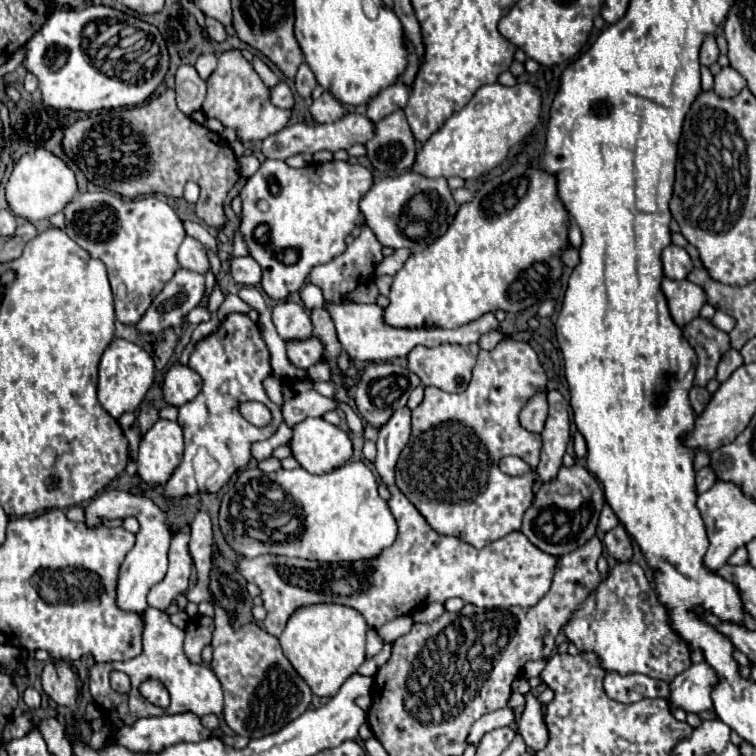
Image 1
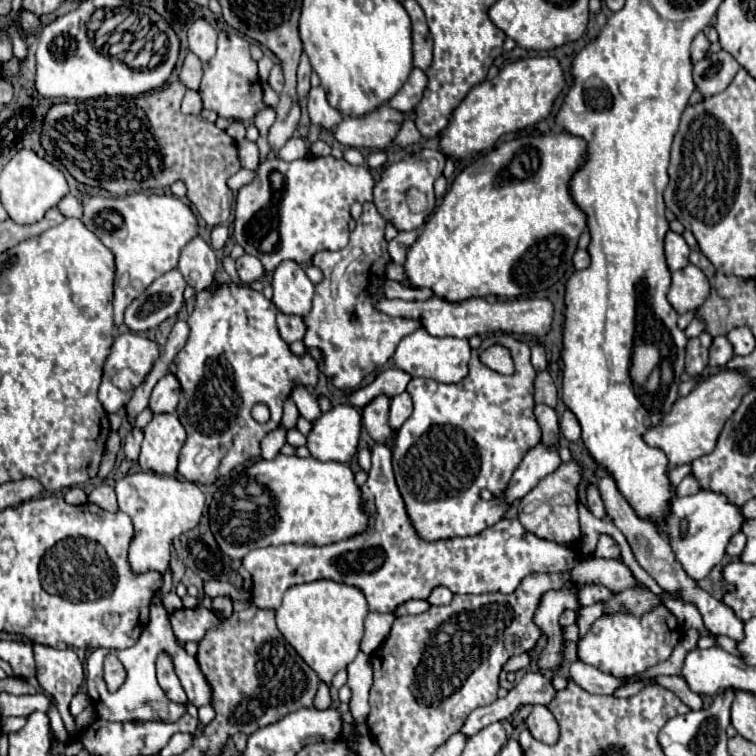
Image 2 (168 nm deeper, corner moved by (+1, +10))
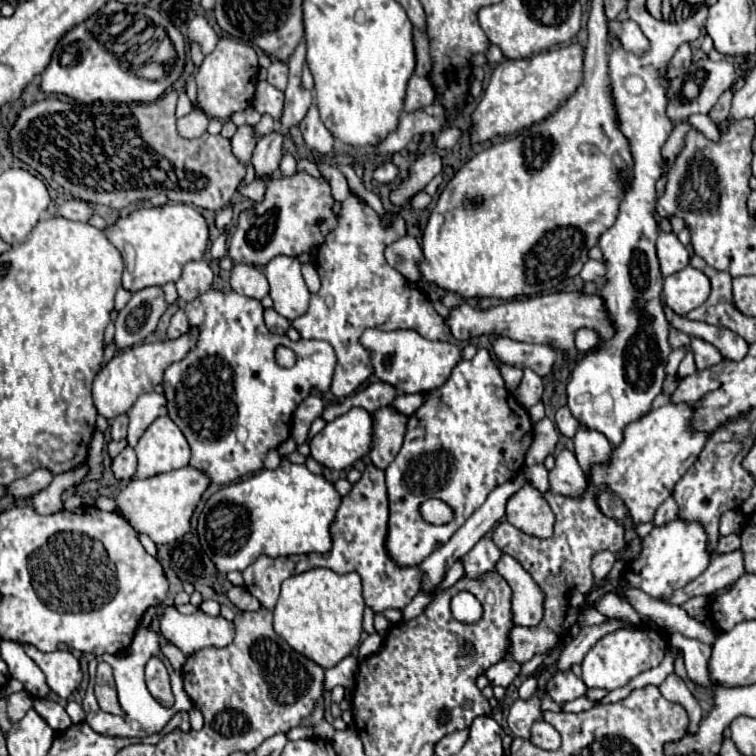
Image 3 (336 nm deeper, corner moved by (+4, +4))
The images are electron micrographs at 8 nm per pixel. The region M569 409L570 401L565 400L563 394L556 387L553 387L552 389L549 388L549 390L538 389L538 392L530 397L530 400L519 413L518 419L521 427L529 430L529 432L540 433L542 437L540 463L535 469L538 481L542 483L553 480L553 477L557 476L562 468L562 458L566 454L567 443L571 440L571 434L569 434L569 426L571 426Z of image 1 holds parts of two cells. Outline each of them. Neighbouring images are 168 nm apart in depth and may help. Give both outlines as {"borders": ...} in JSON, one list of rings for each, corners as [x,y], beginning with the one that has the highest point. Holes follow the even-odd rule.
{"borders":[[[[556,387],[549,388],[547,394],[548,418],[544,430],[540,432],[542,437],[542,449],[540,463],[535,471],[538,481],[553,480],[562,468],[562,458],[566,454],[567,443],[570,442],[569,426],[570,401],[565,400],[563,394]]],[[[540,390],[530,397],[520,411],[518,419],[521,427],[529,432],[540,433],[544,430],[548,418],[548,390]]]]}

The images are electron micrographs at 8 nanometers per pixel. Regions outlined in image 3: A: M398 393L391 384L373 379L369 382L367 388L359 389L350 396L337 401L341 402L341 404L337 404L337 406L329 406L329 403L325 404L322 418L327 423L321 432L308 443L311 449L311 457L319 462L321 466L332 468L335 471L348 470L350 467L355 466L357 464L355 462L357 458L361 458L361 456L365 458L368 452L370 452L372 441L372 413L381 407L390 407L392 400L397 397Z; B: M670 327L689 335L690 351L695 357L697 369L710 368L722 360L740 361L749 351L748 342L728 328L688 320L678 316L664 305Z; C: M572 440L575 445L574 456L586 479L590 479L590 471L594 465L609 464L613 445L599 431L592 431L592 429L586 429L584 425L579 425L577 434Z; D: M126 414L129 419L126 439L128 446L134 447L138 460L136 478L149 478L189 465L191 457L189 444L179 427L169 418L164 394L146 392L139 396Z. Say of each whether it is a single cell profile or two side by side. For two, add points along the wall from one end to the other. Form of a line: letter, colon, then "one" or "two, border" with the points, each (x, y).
A: two, border (371, 413), (362, 407), (354, 406), (327, 422)
B: two, border (691, 337), (700, 337), (708, 341), (720, 353), (723, 359)
C: one
D: two, border (167, 415), (159, 416), (138, 438), (134, 447)

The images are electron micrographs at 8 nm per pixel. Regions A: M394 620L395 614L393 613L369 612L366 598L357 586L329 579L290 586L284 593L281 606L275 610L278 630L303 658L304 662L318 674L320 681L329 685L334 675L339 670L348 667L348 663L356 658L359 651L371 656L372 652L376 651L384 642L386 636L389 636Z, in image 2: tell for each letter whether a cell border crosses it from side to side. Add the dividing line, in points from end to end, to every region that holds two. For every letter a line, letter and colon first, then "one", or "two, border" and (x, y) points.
A: two, border (369, 612), (363, 621), (364, 629), (359, 642), (360, 650)

